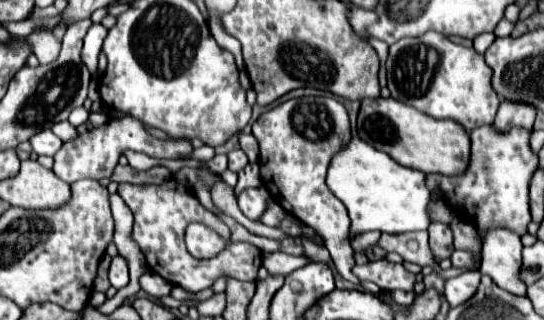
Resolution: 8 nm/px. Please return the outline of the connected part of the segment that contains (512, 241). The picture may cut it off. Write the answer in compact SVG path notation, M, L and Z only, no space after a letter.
M494 229L486 235L482 245L480 273L490 275L492 281L514 295L526 295L526 283L520 279L522 243L520 237L508 229Z

